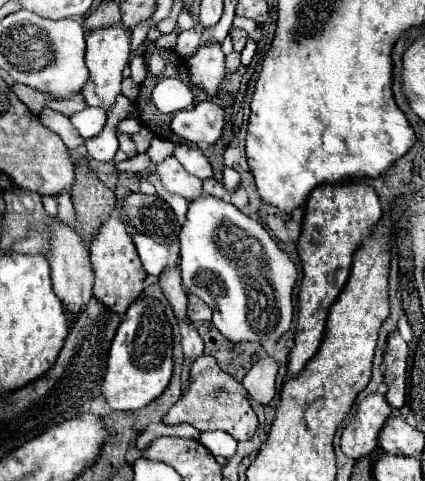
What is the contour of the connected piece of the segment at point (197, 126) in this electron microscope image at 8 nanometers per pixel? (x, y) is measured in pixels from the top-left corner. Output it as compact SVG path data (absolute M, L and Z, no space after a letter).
M202 100L194 112L178 112L172 120L172 130L188 142L212 144L220 138L222 128L224 110L212 100Z

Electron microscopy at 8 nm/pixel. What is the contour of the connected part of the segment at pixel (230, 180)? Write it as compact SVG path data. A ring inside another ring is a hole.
M234 168L224 170L224 186L226 186L228 194L232 194L240 186L240 176L238 176L238 172Z

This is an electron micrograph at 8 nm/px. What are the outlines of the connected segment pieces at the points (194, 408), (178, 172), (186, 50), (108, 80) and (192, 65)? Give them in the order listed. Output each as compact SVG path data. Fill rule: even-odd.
M206 354L194 360L194 364L190 368L188 388L182 392L180 400L168 410L168 414L164 416L162 422L170 424L170 426L188 422L200 432L222 430L222 432L228 432L238 442L250 440L258 426L258 418L248 402L248 394L246 394L246 388L242 386L242 382L238 382L230 374L222 372L218 368L218 364L214 362L214 358L210 358Z
M168 156L164 162L160 162L156 166L156 172L160 174L166 190L184 196L188 202L196 200L202 194L202 180L186 172L174 156Z
M192 28L192 30L182 30L180 36L178 36L178 42L176 42L176 52L180 56L188 56L196 46L200 44L200 30L198 28Z
M112 26L112 28L104 28L104 30L92 30L86 32L86 66L88 66L88 82L82 88L82 96L86 106L100 106L106 112L112 110L118 94L120 94L120 82L122 82L122 70L128 64L128 56L130 56L130 32L120 28L120 26Z
M218 42L204 44L190 60L188 60L188 74L192 84L202 88L208 98L214 98L218 92L220 82L224 80L224 52L220 50ZM202 54L202 60L200 60Z

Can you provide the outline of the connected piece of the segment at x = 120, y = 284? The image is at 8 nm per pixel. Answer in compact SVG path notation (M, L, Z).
M110 216L102 228L98 230L92 246L90 246L90 260L94 268L94 296L98 302L102 302L110 312L124 314L128 306L142 294L144 290L144 278L146 272L142 268L142 262L138 258L138 252L130 240L130 234L126 230L126 224L120 218Z

